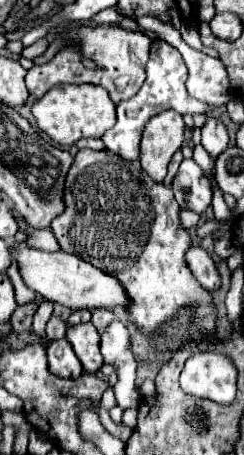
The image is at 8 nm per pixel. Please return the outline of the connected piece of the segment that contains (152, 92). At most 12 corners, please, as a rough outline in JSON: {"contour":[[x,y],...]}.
{"contour":[[154,40],[146,82],[116,106],[102,136],[124,160],[140,160],[144,124],[158,112],[208,112],[186,92],[186,64]]}

